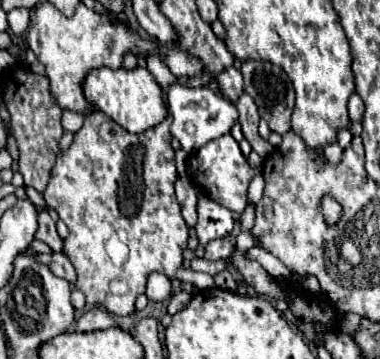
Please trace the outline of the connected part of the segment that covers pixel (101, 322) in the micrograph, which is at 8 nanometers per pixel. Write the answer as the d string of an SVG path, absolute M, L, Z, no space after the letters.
M92 308L92 310L86 310L80 320L76 322L76 330L78 332L92 332L92 330L106 330L110 326L114 326L114 318L112 314L108 314L106 310L102 308Z

